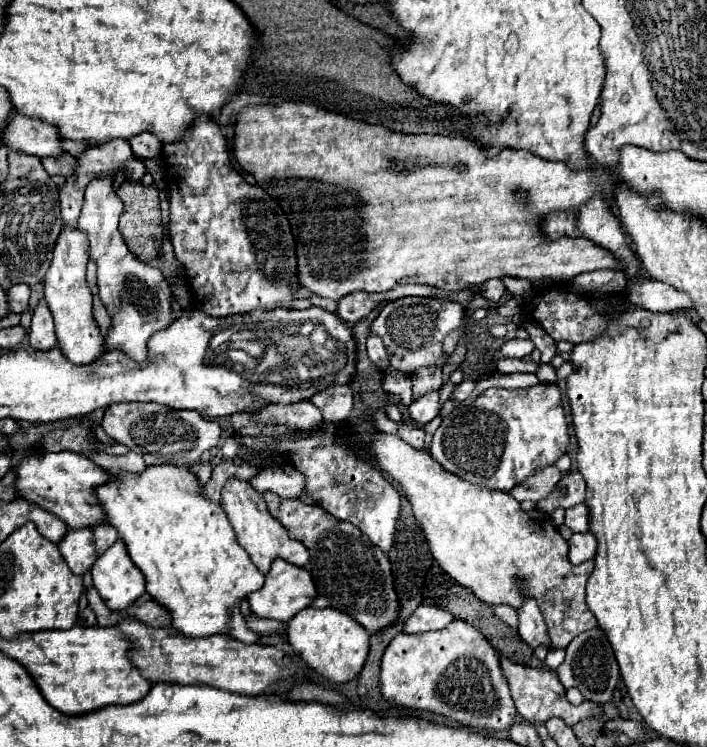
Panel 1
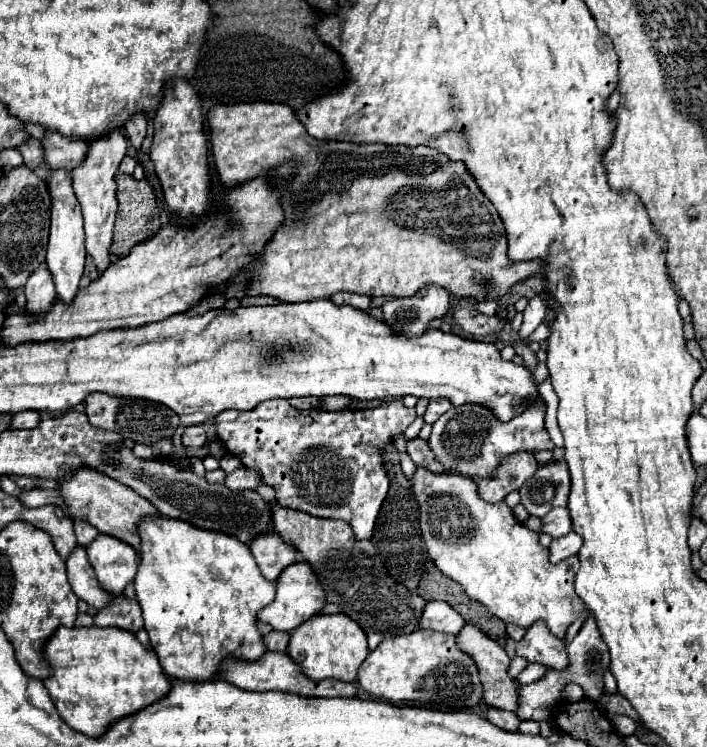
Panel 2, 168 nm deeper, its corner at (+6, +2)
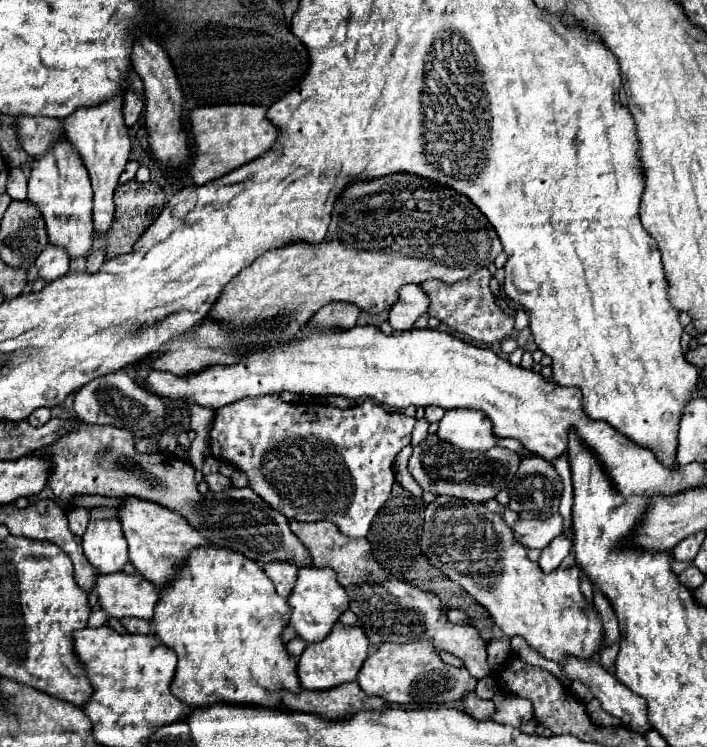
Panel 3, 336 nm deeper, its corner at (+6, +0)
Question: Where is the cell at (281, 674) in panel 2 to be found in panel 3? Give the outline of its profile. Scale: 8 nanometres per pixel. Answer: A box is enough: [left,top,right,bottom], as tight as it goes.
[278,681,386,719]

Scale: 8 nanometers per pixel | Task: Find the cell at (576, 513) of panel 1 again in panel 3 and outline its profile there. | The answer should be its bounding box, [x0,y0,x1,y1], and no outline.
[514,513,564,549]

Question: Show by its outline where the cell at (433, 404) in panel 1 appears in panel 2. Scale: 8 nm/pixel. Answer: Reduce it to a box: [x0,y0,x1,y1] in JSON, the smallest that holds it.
[214,399,416,539]

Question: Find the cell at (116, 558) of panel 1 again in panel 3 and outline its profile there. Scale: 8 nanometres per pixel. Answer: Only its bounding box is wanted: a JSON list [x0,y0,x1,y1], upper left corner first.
[82,519,128,573]

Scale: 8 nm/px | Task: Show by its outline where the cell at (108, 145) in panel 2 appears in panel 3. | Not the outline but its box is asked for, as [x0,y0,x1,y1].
[64,97,130,235]

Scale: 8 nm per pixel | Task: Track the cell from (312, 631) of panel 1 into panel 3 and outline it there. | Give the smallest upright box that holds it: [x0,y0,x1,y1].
[298,621,368,689]

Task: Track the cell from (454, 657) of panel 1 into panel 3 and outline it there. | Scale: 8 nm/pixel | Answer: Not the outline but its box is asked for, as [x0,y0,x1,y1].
[358,641,476,703]

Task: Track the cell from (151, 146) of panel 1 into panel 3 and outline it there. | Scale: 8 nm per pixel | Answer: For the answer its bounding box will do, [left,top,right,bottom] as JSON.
[124,89,144,127]

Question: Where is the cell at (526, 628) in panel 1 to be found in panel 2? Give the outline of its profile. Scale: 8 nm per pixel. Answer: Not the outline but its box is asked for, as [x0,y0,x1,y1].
[516,623,568,671]

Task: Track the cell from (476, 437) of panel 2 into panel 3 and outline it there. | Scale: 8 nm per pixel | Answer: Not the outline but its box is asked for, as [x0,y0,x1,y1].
[438,409,498,453]

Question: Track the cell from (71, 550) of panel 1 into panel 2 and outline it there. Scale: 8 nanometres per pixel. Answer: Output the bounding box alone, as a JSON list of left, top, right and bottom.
[66,547,112,609]

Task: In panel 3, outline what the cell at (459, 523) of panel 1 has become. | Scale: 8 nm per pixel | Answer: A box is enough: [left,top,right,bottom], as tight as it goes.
[420,495,602,663]

